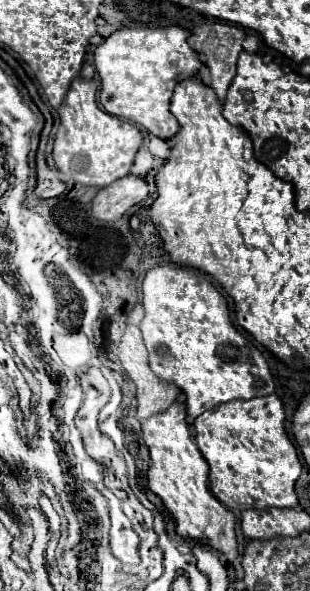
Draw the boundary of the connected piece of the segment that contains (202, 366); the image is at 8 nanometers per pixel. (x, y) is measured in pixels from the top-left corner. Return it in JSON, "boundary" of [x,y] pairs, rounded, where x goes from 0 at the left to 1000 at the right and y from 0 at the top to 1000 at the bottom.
{"boundary":[[[500,450],[474,460],[455,491],[468,521],[455,562],[481,592],[481,619],[597,667],[616,707],[758,673],[881,667],[887,650],[848,599],[745,548],[732,508],[655,460]]]}

